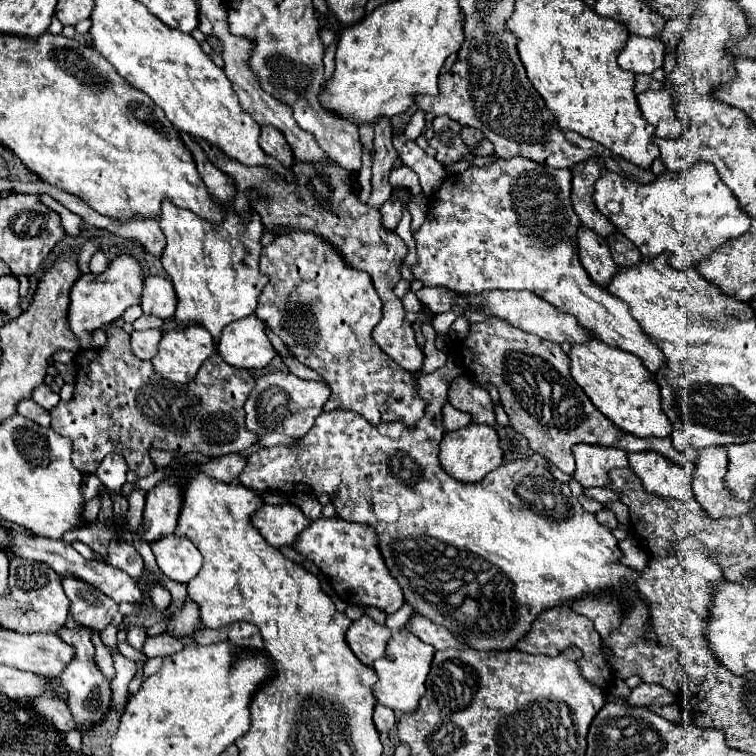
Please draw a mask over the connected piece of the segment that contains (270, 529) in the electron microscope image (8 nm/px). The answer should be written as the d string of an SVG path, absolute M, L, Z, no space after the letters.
M263 504L263 508L253 516L253 524L271 546L283 548L293 546L311 520L305 518L305 514L293 504Z

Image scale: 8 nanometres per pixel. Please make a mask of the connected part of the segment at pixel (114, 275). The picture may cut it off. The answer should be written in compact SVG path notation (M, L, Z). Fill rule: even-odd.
M121 254L113 258L105 272L101 274L83 274L75 286L71 288L71 304L69 304L69 326L75 332L81 348L91 348L93 330L101 328L123 316L123 312L141 302L145 274L141 270L141 262L131 254Z

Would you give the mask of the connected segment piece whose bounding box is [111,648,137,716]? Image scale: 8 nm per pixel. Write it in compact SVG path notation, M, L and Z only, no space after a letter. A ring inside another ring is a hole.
M117 648L111 650L111 656L113 656L113 662L115 662L115 670L117 670L117 676L113 680L113 706L117 708L119 716L123 714L123 708L125 708L125 700L123 700L123 690L127 690L127 684L131 682L131 678L135 676L137 672L137 666L135 662L131 662L129 658L125 658Z

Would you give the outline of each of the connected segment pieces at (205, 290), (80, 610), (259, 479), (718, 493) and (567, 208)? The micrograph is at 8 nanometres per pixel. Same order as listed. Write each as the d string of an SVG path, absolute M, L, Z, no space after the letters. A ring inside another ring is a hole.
M163 200L159 226L167 238L161 262L165 272L171 276L177 294L175 320L179 324L203 324L217 342L227 324L255 312L259 294L267 284L267 276L259 270L259 238L263 234L261 216L251 210L249 222L243 222L235 210L225 206L223 222L213 226L193 212Z
M61 576L61 582L67 598L71 600L73 620L85 628L101 632L115 616L117 604L97 588L91 588L91 584L75 576Z
M449 352L443 368L421 376L419 396L427 400L427 414L417 422L413 432L397 422L371 426L369 422L363 422L357 412L323 412L311 432L301 440L295 440L295 446L263 448L247 456L241 484L259 492L303 493L316 498L327 494L341 520L373 526L379 536L383 562L399 582L403 596L413 610L427 616L431 622L445 626L473 650L513 650L541 612L587 596L617 596L625 604L623 620L619 628L601 642L601 652L609 668L617 670L617 678L621 680L639 676L647 684L661 684L669 692L679 694L685 686L687 672L683 672L683 666L677 660L677 650L647 638L645 630L651 620L649 604L639 592L631 592L631 596L625 592L625 586L635 588L639 572L621 564L623 552L611 530L599 526L595 514L581 508L567 484L555 480L549 470L537 466L533 460L501 464L475 484L461 484L441 468L437 458L445 434L441 408L447 402L451 380L463 372L457 356Z
M721 446L701 448L697 468L693 472L695 498L711 518L743 516L753 510L751 502L735 500L723 484L727 472L727 452Z
M497 158L489 166L469 168L463 174L451 174L441 188L429 198L427 218L415 234L419 264L413 266L413 276L425 286L443 286L461 294L477 294L485 290L529 290L543 296L561 312L573 314L581 326L591 330L601 342L627 350L643 360L645 368L655 374L665 366L659 346L641 332L639 322L631 316L629 306L595 284L579 262L577 230L579 218L571 208L571 170L553 170L527 158Z

